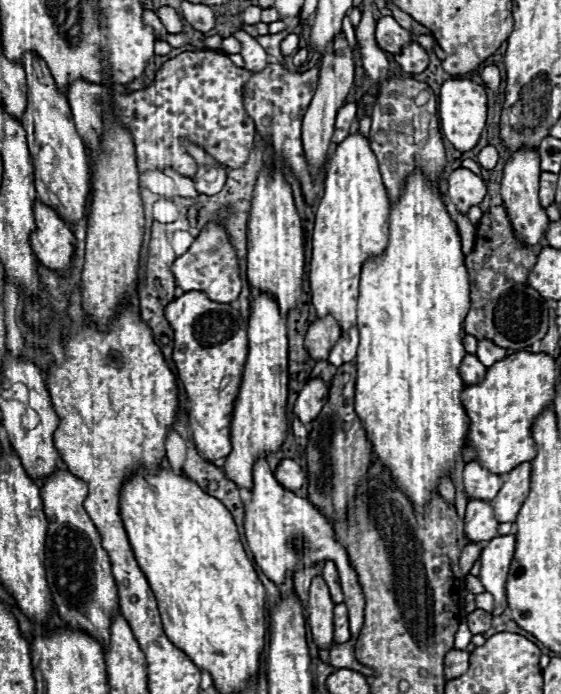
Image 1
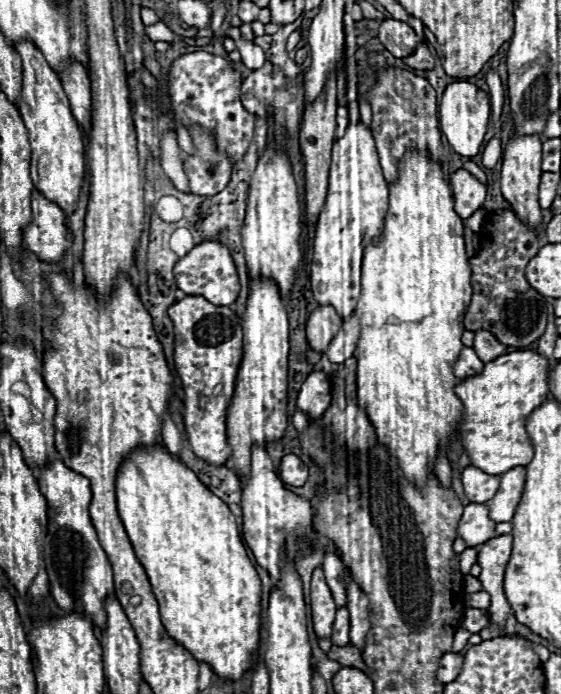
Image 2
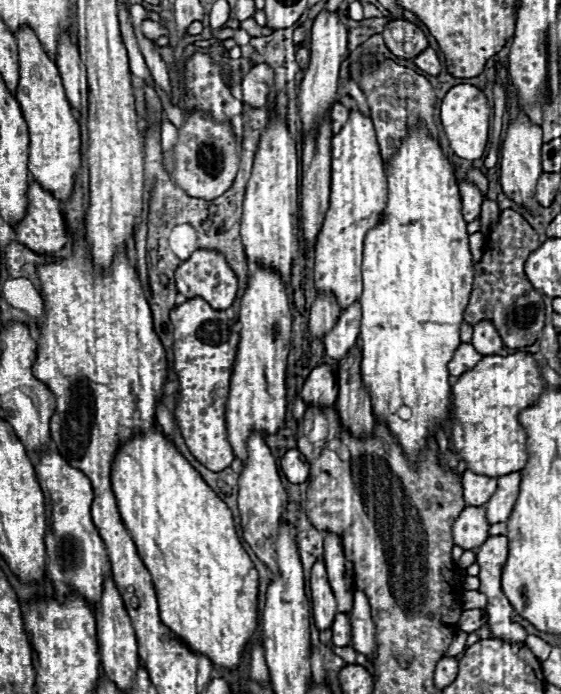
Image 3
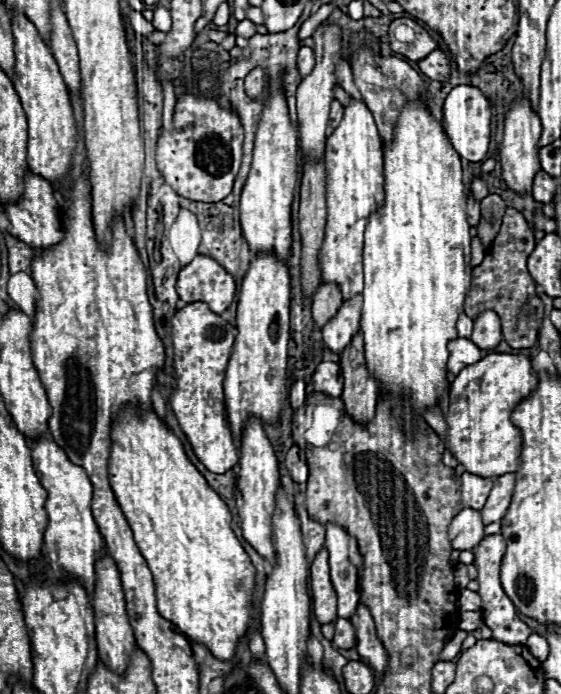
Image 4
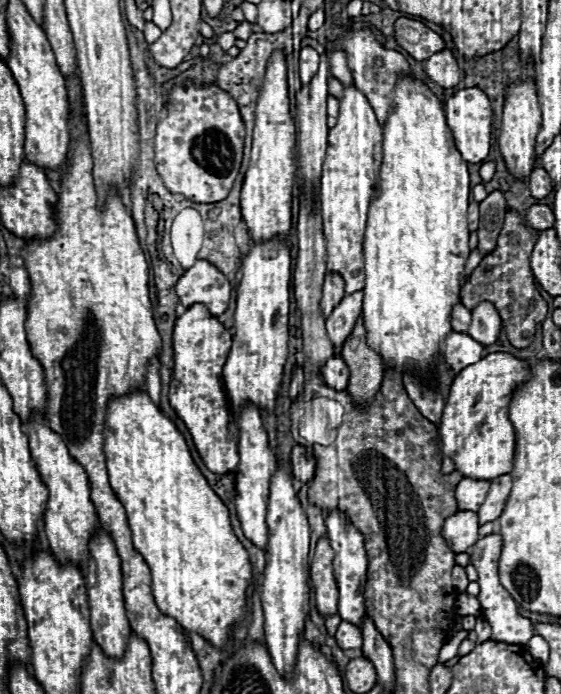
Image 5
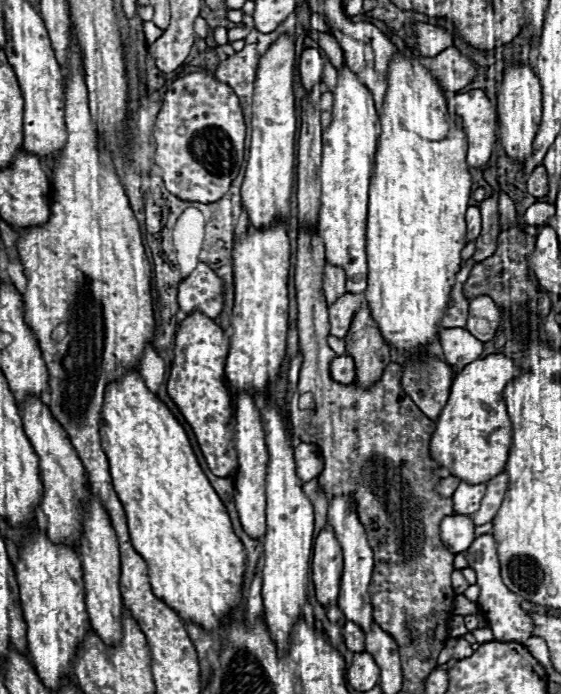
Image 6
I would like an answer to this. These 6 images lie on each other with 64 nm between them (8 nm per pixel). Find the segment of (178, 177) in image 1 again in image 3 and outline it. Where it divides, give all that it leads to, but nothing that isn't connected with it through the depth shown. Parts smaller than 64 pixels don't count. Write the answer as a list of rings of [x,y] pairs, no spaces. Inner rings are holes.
[[[164,118],[162,120],[162,148],[164,150],[170,150],[174,144],[176,144],[176,126],[168,120],[168,118]]]

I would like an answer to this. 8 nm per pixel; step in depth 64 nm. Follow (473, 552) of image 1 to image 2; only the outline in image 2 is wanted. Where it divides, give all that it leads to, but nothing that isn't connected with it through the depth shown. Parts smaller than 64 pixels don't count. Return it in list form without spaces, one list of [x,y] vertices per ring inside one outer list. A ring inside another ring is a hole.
[[[466,548],[462,554],[460,554],[460,570],[462,574],[468,574],[472,564],[476,564],[476,548]]]

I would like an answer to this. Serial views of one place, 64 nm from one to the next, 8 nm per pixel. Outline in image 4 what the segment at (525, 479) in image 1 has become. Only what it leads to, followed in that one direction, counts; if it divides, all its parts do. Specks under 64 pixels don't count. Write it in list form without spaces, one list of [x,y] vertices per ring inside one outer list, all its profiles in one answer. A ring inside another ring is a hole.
[[[504,474],[504,476],[498,476],[494,480],[494,488],[488,496],[488,502],[480,510],[484,524],[492,524],[492,522],[498,522],[504,518],[504,514],[510,506],[510,500],[512,500],[514,480],[516,480],[514,474]]]

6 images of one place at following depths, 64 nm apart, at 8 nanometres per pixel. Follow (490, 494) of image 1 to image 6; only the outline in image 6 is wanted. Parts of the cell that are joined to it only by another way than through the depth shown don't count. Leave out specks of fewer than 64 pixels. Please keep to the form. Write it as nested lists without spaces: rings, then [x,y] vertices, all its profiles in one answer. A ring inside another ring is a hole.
[[[460,482],[460,486],[456,488],[454,496],[452,496],[452,502],[454,502],[454,514],[464,514],[464,516],[470,516],[478,510],[480,506],[480,500],[484,496],[484,490],[486,490],[486,484],[466,484],[466,482]]]

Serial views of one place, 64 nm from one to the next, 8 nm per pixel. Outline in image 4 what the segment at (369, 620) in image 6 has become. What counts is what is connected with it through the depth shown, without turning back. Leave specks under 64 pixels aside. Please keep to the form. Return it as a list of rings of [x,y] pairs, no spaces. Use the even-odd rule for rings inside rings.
[[[326,524],[326,542],[330,552],[330,576],[338,594],[338,618],[350,620],[360,604],[362,554],[358,542],[342,526]]]

